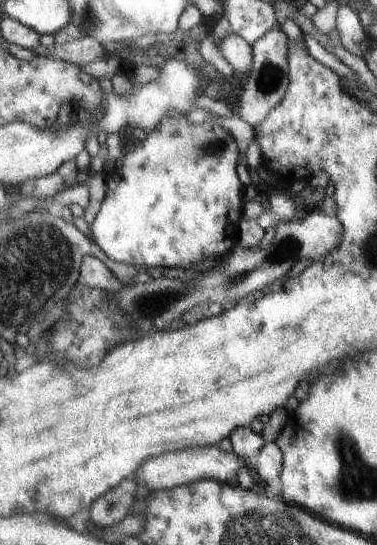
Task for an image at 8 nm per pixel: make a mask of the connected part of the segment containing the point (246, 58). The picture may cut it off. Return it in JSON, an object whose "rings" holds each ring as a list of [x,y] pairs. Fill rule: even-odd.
{"rings":[[[230,31],[220,43],[219,51],[233,67],[235,75],[247,77],[252,70],[253,54],[252,46],[245,39]]]}

